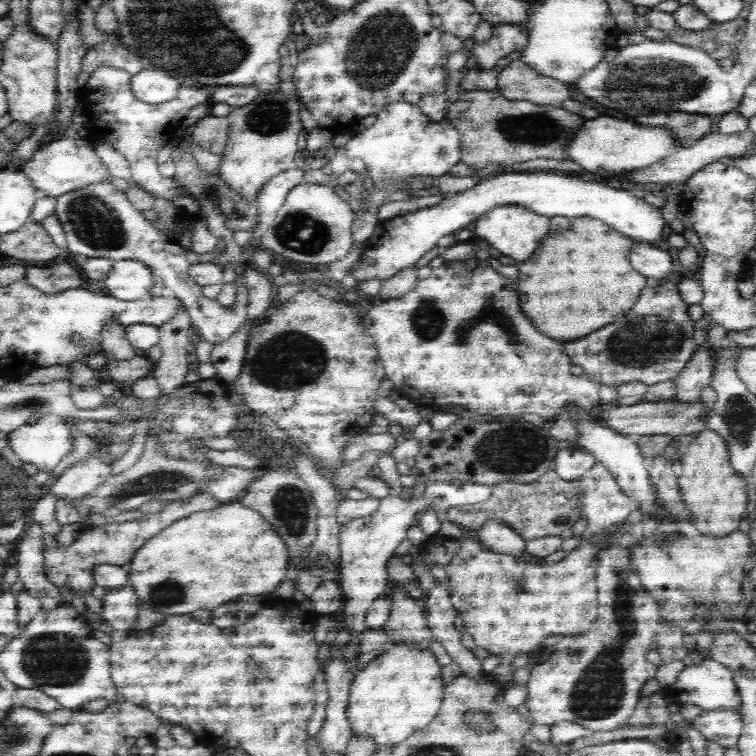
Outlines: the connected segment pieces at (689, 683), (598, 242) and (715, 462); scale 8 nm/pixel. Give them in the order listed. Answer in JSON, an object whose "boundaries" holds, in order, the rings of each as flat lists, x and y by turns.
{"boundaries":[[[709,656,700,665,684,666,676,675,672,684,664,685,659,689,667,702,676,702,681,706,688,703,700,706,704,711,732,710,738,709,741,698,736,688,733,674,724,665,718,664]],[[555,216,549,219,548,236,541,240,536,256,532,255,519,267,519,281,516,283,520,299,520,308,525,316,530,316,532,324,542,330,546,336,558,340,576,340,584,338,604,326,619,320,628,314,642,291,647,286,646,277,636,272,630,264,630,254,638,241,620,234,614,227,594,220,588,216,568,220]],[[710,428,700,432,697,439,684,448,680,468,681,474,677,477,680,494,692,513,696,530,716,537,736,531,748,503,748,484,732,466,728,443,722,433]]]}

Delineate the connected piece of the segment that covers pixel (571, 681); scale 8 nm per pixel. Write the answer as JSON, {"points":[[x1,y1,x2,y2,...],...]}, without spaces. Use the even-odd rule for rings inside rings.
{"points":[[618,542,604,552,600,552,598,558,598,572,596,572,596,583,598,583,598,616,586,634,578,636,562,637,556,644,545,649,531,668,527,692,529,699,528,719,549,727,555,722,572,722,581,724,592,732,610,732,620,730,628,722,636,704,641,699,641,688,648,679,655,678,658,672,658,664,649,663,646,653,649,645,657,638,656,630,659,612,656,601,640,588,639,576,629,566,627,560,626,542]]}

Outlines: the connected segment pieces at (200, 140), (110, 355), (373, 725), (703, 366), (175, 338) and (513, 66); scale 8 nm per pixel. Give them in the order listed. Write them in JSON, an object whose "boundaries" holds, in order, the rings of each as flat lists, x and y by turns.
{"boundaries":[[[210,114,198,119,195,125,190,139,204,150,222,156,227,146,228,130,230,128,227,119]],[[111,323,101,332,101,351,104,351,107,359,125,362,140,357,134,346,126,339,125,328,118,323]],[[408,643,395,644,374,657,353,678,346,710,350,728,376,739,378,746,396,744,408,738,414,730,424,728,437,715,446,681,443,666,428,647,416,647]],[[708,344,700,350,694,352,689,364,683,369,680,376,676,376,672,381,676,381,679,387,676,402,692,404,700,399,700,392,708,386,712,386,711,375,714,370,714,363,710,357]],[[185,309,159,329,157,345,164,355,158,360,152,377,161,396,172,395,186,385,184,378,189,372,187,358,192,351,189,339,191,328,192,322]],[[514,60,497,74,497,90,508,100,524,100,544,106,557,106,574,99,571,85,542,76,521,60]]]}

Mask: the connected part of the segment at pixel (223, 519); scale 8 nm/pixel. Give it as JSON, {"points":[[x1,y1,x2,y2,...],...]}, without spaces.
{"points":[[234,502,234,504,224,504,224,506,218,506,210,512,196,512,192,516,184,517,184,520,177,520,160,531,160,534,153,536,146,544,143,544,144,548,140,548,138,552,132,558,132,562,128,564,129,571,129,584,134,589,134,592,138,594,140,600,144,602,166,602,166,604,172,604,178,600,178,594,180,594,180,612,160,612,160,614,192,614,196,610,214,610,226,602,232,602,232,600,238,600,240,596,260,596,260,594,268,594,268,592,274,592,284,580,288,578,288,564,290,561,290,553,288,553,288,545,286,541,280,538,280,535,276,534,276,531,272,530,273,524,270,524,268,520,264,520,264,515,260,515,260,511,248,507,242,502]]}

